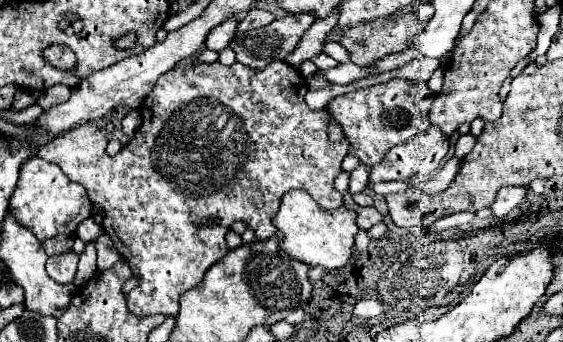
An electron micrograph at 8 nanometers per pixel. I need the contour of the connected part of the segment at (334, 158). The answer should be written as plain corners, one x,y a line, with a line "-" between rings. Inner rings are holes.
219,61
215,63
179,63
177,67
173,67
171,71
167,71
163,77
159,77
155,89
151,91
151,95
143,101
141,107
141,129
139,135
135,135
129,145
125,145
115,157
109,157
105,153
105,133
97,127
91,127
91,123
69,129
67,133
63,133
61,137
51,139
45,147
39,149
39,157
59,165
63,169
65,175
69,175
71,181
81,183
87,189
87,195
91,199
91,203
95,207
101,207
105,211
105,219
103,219
103,231
111,237
111,241
115,243
117,251
121,253
121,257
129,263
133,275
141,275
141,283
137,289
133,289
127,295
127,307
131,313
145,317
145,315
155,315
161,313
165,317
177,317
179,313
179,299
185,291
191,291
195,287
199,287
199,281
203,281
205,271
219,261
225,253
227,253
227,243
225,243
225,235
231,227
231,223
235,221
243,221
245,225
249,225
249,229
255,231
255,237
259,241
269,239
277,229
273,227
273,217
279,209
279,201
281,197
289,191
289,189
307,189
311,193
311,197
323,207
323,209
337,209
341,203
341,193
335,191
333,187
333,179
341,173
341,161
345,159
345,155
349,153
349,141
341,141
341,143
331,143
329,135
327,135
327,123
329,123
329,113
323,111
311,111
305,105
305,93
299,93
299,89
303,87
303,77
299,75
297,69
293,69
289,63
285,61
273,61
269,63
263,71
251,71
251,67
243,67
239,61
235,61
233,65
223,65

